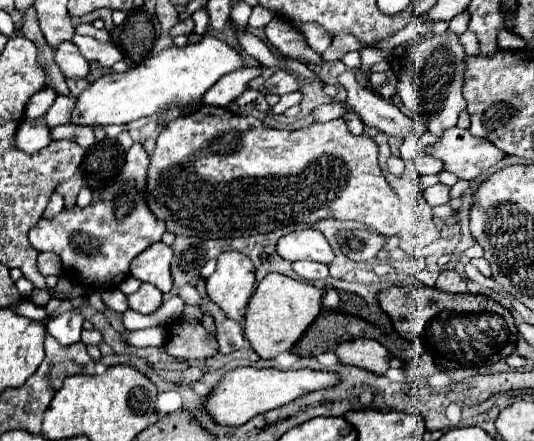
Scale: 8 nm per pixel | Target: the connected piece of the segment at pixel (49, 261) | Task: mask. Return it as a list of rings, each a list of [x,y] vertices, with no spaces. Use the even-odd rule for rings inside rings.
[[[41,253],[37,259],[37,267],[45,277],[47,275],[61,275],[61,271],[63,271],[59,257],[55,257],[53,253]]]

